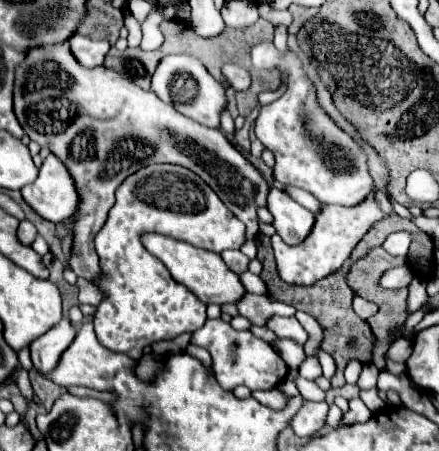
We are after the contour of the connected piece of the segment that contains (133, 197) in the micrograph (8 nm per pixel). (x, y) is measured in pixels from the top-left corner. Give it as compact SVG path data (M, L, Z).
M171 164L147 166L131 174L117 188L117 200L109 210L109 218L95 236L95 250L99 254L101 272L91 280L91 284L103 292L103 300L97 306L93 324L97 338L105 348L127 354L135 360L141 358L141 350L145 346L151 346L153 342L159 340L171 340L183 332L195 332L207 320L207 306L185 286L175 282L163 264L153 264L153 256L145 252L141 244L141 236L147 232L157 232L217 254L221 254L223 250L239 250L245 242L243 222L239 222L239 218L235 218L235 214L227 210L227 206L217 198L211 186L207 186L197 174L193 174L183 166L171 166Z

